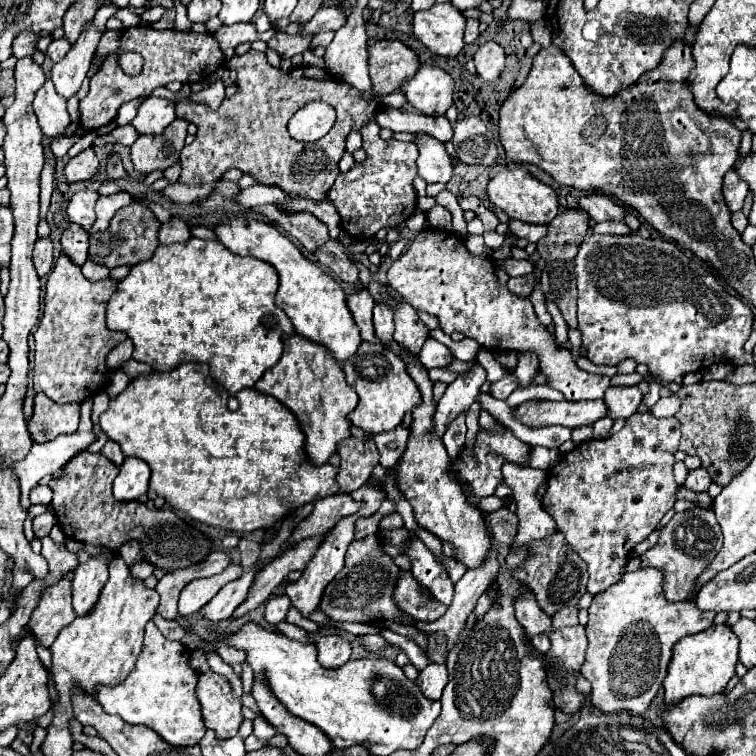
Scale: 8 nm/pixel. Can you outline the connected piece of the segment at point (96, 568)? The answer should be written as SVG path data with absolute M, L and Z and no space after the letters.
M104 550L102 556L90 558L86 564L80 564L74 570L72 604L74 604L74 612L78 616L86 616L94 608L94 604L108 580L108 566L104 562L106 556L112 556L112 554L108 550Z

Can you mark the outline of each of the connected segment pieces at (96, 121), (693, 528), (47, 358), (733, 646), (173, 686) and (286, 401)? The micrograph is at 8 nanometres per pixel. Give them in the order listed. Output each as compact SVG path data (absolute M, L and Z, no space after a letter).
M136 26L124 30L122 50L138 52L144 56L144 70L138 76L128 76L120 70L116 60L108 58L100 72L90 78L90 92L80 100L80 124L82 128L96 130L114 120L118 108L134 98L148 98L152 90L166 86L168 82L204 82L212 72L224 64L224 54L212 34L178 32L178 30L154 30L150 26Z
M692 508L676 512L676 516L660 530L660 542L642 554L642 566L652 566L664 572L664 594L670 602L682 602L692 596L696 576L714 560L722 548L722 530L712 510Z
M62 254L46 282L44 316L34 332L36 340L36 366L34 366L34 390L46 394L56 404L82 402L104 392L110 384L112 370L106 364L108 352L124 342L124 332L112 332L106 328L106 304L116 290L114 280L106 278L98 284L86 280L80 268Z
M714 624L712 628L686 636L672 648L672 660L668 666L668 676L664 678L666 704L676 704L686 696L704 694L712 696L726 688L728 680L734 676L738 662L738 638L726 624Z
M148 622L140 666L136 666L126 680L116 686L100 686L96 700L108 714L116 714L132 726L148 726L172 746L194 746L206 732L196 696L196 682L198 672L190 666L190 650L182 642L164 638L154 622Z
M298 332L284 336L284 354L276 366L272 366L264 376L256 382L256 390L262 394L274 396L282 402L294 416L300 420L300 426L306 434L306 454L314 464L324 464L344 436L350 436L350 420L348 414L356 408L358 396L352 386L348 386L342 366L320 348L320 344L312 344L304 340Z

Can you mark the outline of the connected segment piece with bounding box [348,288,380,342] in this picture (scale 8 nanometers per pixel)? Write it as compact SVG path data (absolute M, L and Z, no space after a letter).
M366 288L354 292L352 296L348 296L348 308L360 328L360 336L362 340L366 342L380 342L376 340L376 334L374 334L374 326L372 326L372 308L374 308L374 300L372 296L368 294Z

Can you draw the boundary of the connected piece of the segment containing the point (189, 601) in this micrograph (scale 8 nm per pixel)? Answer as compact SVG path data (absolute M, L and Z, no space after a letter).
M230 564L224 572L212 576L212 578L198 578L198 580L192 580L180 594L180 600L178 600L178 614L182 616L190 616L194 612L198 612L206 602L210 602L216 592L226 586L228 582L240 578L240 564Z

